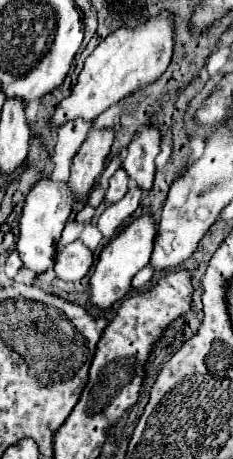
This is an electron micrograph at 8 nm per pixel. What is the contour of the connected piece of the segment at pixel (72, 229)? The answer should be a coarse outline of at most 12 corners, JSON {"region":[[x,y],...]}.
{"region":[[72,219],[66,223],[56,251],[76,241],[84,225]]}

